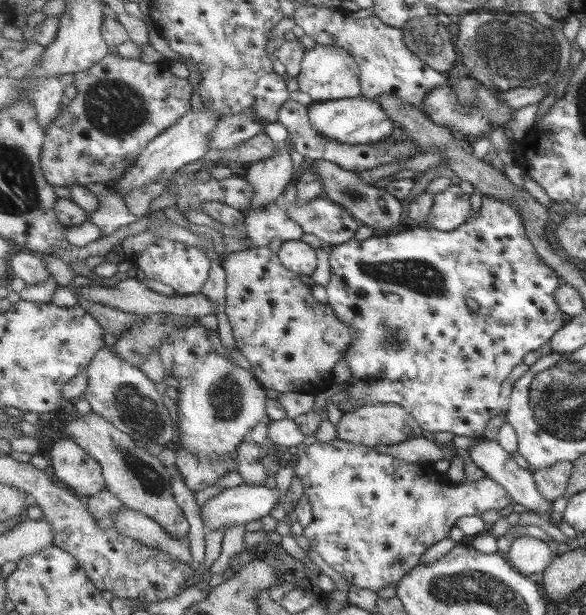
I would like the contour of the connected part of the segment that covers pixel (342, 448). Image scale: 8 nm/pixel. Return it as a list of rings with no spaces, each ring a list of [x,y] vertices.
[[[341,438],[333,443],[321,443],[321,441],[318,441],[304,447],[298,459],[299,461],[295,467],[294,474],[302,479],[305,486],[305,493],[311,498],[311,502],[313,502],[313,514],[315,514],[315,522],[313,522],[311,526],[304,527],[302,537],[303,544],[306,548],[316,550],[329,566],[342,572],[350,583],[357,584],[359,587],[367,590],[375,590],[376,592],[395,583],[399,585],[416,566],[422,564],[421,558],[425,556],[425,552],[427,552],[431,546],[435,546],[437,542],[441,542],[441,540],[445,540],[445,538],[450,538],[451,530],[453,530],[455,526],[458,526],[458,522],[461,518],[464,516],[483,516],[483,514],[489,512],[489,510],[507,508],[514,500],[510,491],[506,489],[506,486],[497,482],[493,477],[485,476],[477,481],[467,480],[467,482],[453,484],[449,482],[447,476],[441,475],[434,470],[432,465],[424,466],[421,463],[410,463],[395,457],[395,455],[377,451],[375,447],[352,443]]]

